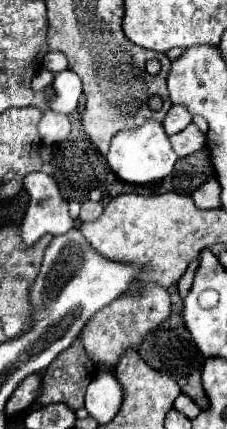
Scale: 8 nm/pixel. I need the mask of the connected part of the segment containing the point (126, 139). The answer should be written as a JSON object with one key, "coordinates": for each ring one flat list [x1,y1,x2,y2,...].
{"coordinates":[[147,119,147,123,143,123,135,129,123,129,111,139,107,161,109,161,111,169,123,181,135,183,135,185,145,185,145,183,159,181,165,175,169,175,173,171,177,155,169,143,169,135,165,133,163,123,159,123,155,119]]}

